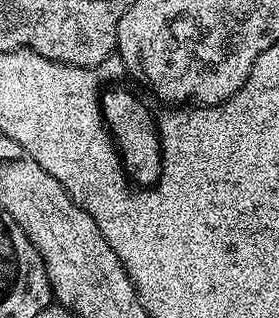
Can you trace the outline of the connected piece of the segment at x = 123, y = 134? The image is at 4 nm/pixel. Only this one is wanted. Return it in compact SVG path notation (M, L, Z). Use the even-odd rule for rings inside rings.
M114 84L114 89L106 88L99 100L101 116L105 118L105 128L109 130L113 144L121 155L121 165L125 176L137 187L152 187L161 177L161 135L158 122L149 114L149 109L123 86Z

